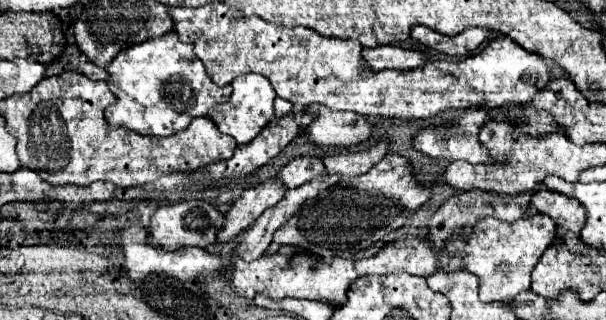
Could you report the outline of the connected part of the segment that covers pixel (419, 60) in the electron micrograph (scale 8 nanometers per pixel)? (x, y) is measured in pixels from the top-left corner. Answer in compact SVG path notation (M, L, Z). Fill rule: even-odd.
M400 47L362 49L362 59L370 71L384 71L384 69L410 71L410 69L422 67L428 61L420 51L408 51Z

